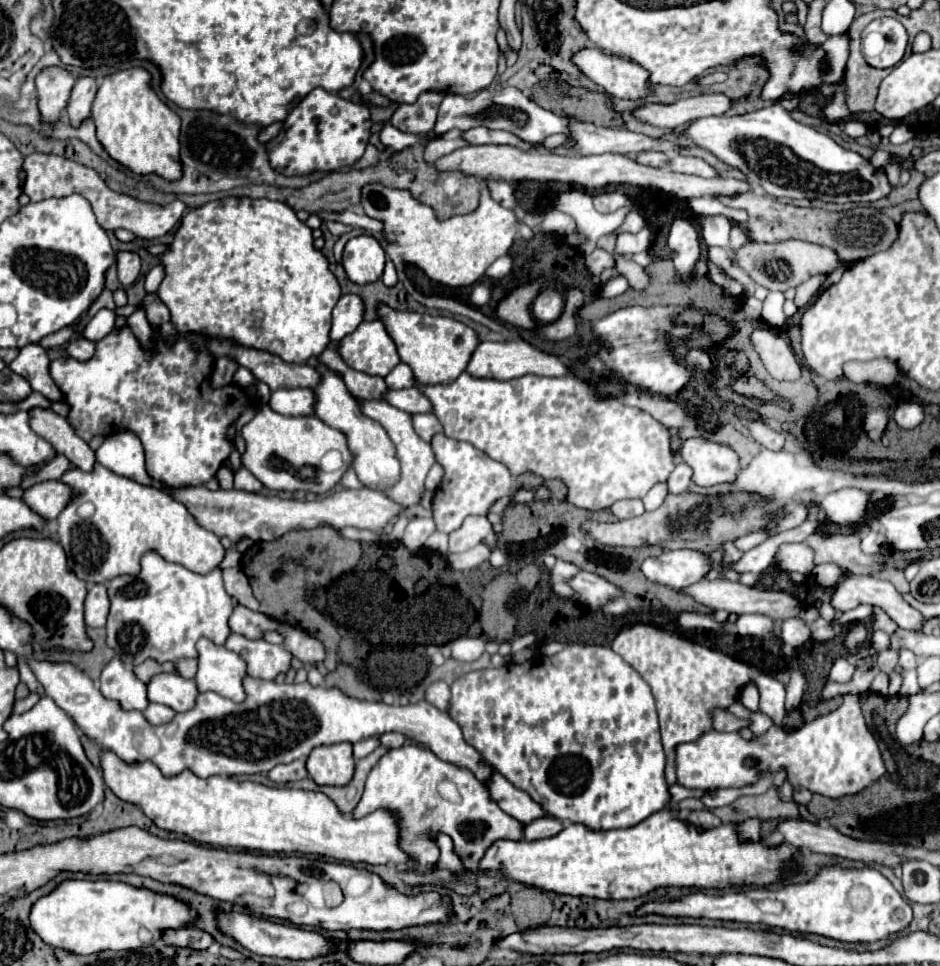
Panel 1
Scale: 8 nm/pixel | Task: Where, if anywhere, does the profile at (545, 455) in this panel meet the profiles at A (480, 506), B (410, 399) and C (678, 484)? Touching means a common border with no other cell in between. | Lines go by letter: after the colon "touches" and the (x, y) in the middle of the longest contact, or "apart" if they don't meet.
A: touches (481, 452)
B: touches (427, 398)
C: touches (671, 473)

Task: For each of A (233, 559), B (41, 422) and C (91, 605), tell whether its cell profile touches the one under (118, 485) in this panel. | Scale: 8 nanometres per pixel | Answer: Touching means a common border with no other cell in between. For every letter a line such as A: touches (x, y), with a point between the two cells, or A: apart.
A: touches (223, 559)
B: touches (85, 470)
C: touches (97, 583)

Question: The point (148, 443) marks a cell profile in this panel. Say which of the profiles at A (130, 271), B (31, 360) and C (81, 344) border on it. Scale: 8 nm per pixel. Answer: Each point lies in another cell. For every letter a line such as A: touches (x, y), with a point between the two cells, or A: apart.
A: apart
B: touches (54, 382)
C: touches (85, 359)

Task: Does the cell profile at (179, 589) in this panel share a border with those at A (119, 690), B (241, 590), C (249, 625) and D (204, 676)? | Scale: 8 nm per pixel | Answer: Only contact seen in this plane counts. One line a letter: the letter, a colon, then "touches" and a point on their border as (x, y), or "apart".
A: touches (122, 662)
B: touches (225, 589)
C: touches (229, 619)
D: touches (209, 640)

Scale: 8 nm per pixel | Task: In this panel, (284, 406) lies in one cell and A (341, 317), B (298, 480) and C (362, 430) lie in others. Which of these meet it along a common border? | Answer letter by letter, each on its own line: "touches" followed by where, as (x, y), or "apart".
A: apart
B: touches (288, 415)
C: touches (313, 403)

